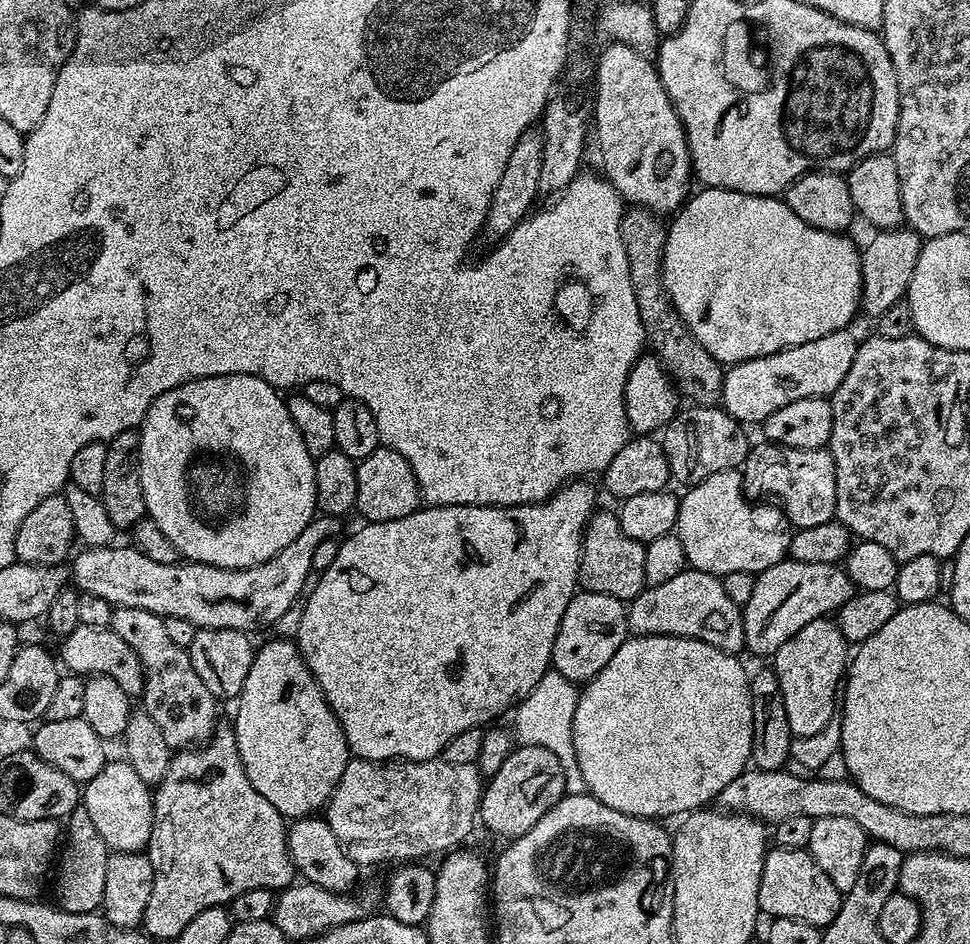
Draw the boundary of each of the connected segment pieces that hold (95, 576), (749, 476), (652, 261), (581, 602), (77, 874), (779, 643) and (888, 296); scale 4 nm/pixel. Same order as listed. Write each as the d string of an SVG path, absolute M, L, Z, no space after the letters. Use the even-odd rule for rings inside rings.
M317 515L306 526L306 530L302 530L302 534L298 534L298 538L294 538L294 542L290 542L290 546L278 550L278 554L274 554L274 558L249 568L215 568L209 564L191 562L177 562L166 566L162 562L153 562L151 558L138 554L138 550L131 546L125 546L125 548L116 548L117 546L85 547L80 550L84 552L78 553L79 551L77 551L71 557L73 580L71 583L81 593L97 595L117 608L134 606L142 610L150 610L162 617L186 618L186 622L194 622L197 630L217 628L218 630L238 630L256 634L259 628L271 629L278 618L286 613L286 610L298 604L305 591L304 579L312 572L314 549L322 546L322 542L339 537L341 535L339 533L340 524L342 524L341 517Z
M760 442L757 448L756 445L749 447L742 465L742 479L749 497L756 498L759 492L765 492L768 495L765 497L775 498L788 517L789 524L796 528L822 526L822 522L835 517L836 471L834 458L827 447L798 450L781 444Z
M629 207L624 215L620 217L620 229L622 230L622 242L626 246L626 254L630 262L630 282L634 286L634 298L638 301L638 314L642 318L642 326L646 337L647 347L651 355L660 359L660 365L672 377L679 395L684 396L696 406L716 406L721 403L720 395L724 389L725 369L713 358L698 342L698 338L689 328L684 325L684 319L676 313L672 301L668 299L664 289L664 247L668 237L668 224L665 223L657 213L648 208Z
M577 591L566 606L566 614L562 614L562 622L554 638L551 667L573 682L593 680L602 666L618 654L618 646L622 646L629 635L625 601L601 592Z
M77 806L66 818L66 835L63 837L62 851L58 856L60 873L56 876L56 897L54 897L58 907L67 912L82 914L97 911L103 905L106 862L109 855L110 850L106 842L102 842L102 834L98 834L90 814L86 814L83 806Z
M791 558L778 561L757 575L750 602L742 605L745 649L756 656L775 657L779 648L790 642L802 626L839 613L841 606L850 602L857 591L840 564L807 564Z
M907 226L880 230L875 235L868 245L863 245L860 253L860 303L863 311L868 311L869 317L872 318L880 316L882 310L887 310L907 297L910 278L914 278L914 266L918 266L918 254L922 243L921 236Z

